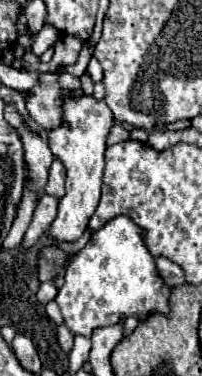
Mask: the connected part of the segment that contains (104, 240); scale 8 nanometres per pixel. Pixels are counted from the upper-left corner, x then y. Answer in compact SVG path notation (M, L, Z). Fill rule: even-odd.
M117 215L109 223L105 223L99 231L95 231L91 239L87 241L87 245L73 255L73 259L67 265L65 285L59 289L55 301L61 309L63 325L67 325L67 329L73 335L91 337L93 329L113 325L117 321L127 319L129 315L137 315L139 319L143 319L147 313L153 313L153 311L167 313L169 311L169 287L163 283L163 279L157 273L153 255L147 251L143 243L141 229L127 215Z

